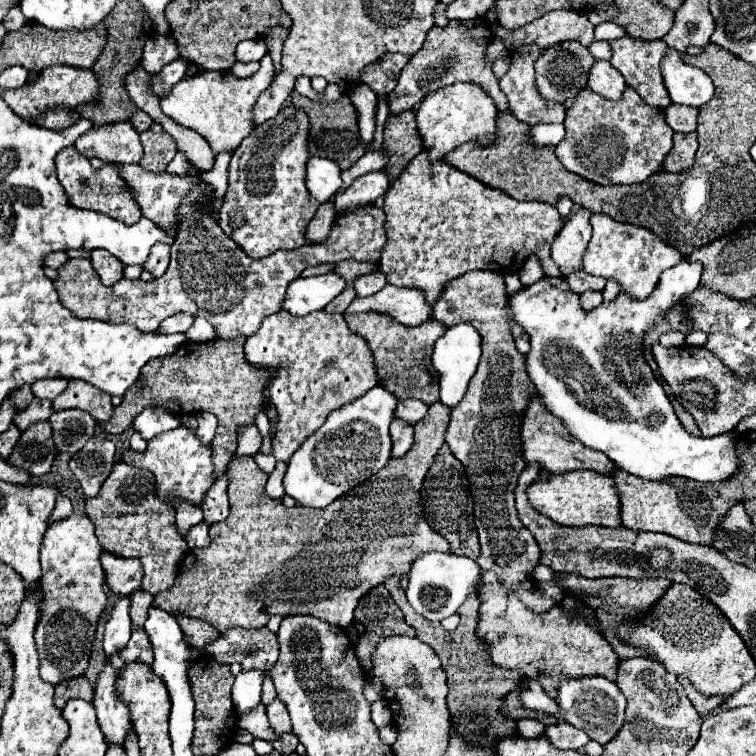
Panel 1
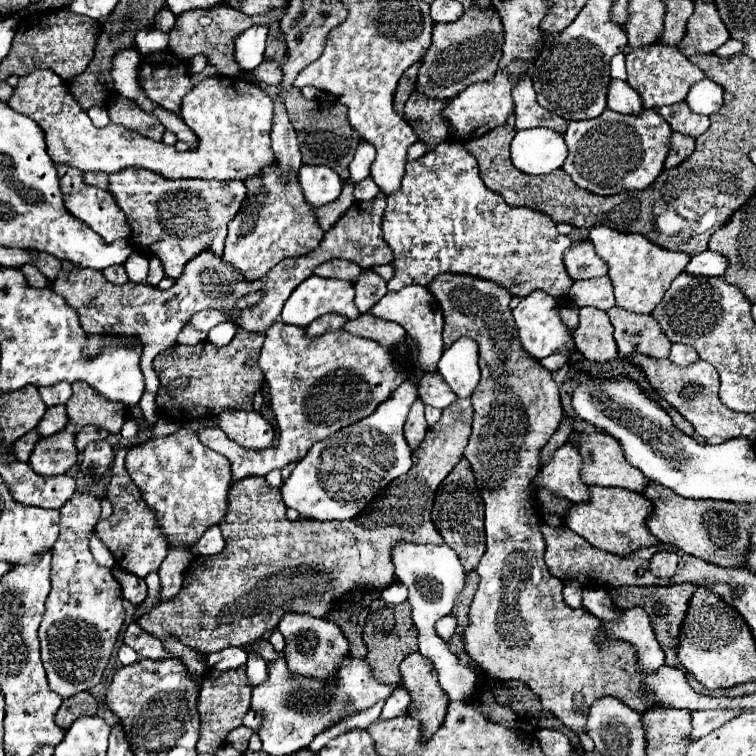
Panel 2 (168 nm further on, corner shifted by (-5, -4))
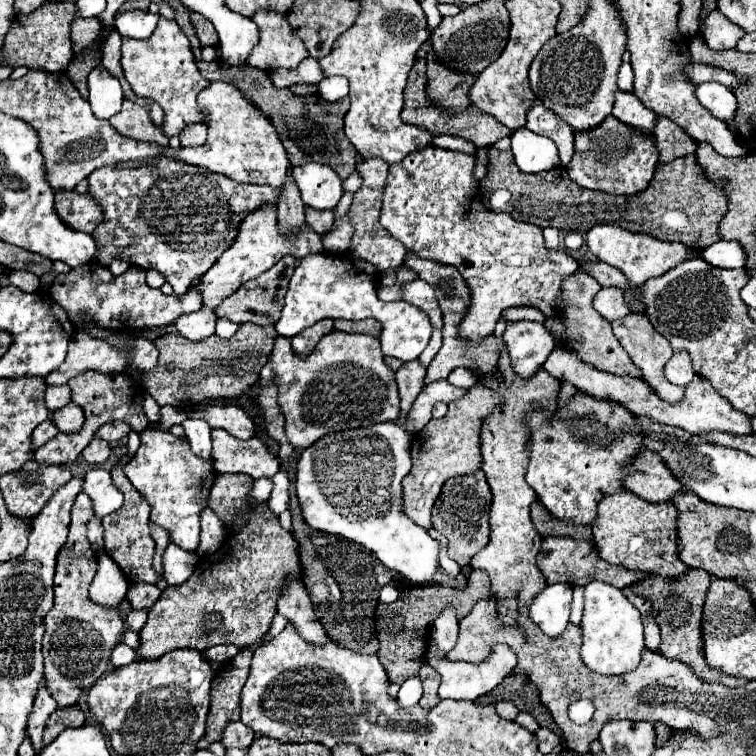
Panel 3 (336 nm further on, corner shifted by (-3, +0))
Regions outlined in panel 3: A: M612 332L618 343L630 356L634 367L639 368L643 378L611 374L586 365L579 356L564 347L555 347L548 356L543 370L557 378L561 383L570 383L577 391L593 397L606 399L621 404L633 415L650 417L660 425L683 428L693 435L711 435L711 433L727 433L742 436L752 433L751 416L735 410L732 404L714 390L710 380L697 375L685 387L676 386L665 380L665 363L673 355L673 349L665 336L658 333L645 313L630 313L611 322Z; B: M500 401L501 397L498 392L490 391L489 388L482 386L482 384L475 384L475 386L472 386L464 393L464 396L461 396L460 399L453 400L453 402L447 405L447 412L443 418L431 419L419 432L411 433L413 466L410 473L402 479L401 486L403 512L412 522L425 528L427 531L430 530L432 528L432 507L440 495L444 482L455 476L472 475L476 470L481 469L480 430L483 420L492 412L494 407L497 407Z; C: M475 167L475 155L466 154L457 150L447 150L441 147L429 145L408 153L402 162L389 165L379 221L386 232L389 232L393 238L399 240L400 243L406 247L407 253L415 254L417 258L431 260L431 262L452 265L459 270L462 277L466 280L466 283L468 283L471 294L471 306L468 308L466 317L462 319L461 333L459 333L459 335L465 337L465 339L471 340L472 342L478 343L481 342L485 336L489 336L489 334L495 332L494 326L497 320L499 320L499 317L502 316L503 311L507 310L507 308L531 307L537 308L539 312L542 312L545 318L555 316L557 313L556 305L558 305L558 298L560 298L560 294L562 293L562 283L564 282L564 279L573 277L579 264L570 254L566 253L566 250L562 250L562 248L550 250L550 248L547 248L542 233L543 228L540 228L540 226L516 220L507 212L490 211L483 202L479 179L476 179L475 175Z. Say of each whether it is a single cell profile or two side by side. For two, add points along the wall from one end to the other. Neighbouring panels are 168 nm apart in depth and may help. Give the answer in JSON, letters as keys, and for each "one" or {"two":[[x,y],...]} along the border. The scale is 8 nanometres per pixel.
{"A":{"two":[[642,379],[661,397],[671,402],[677,401],[682,397],[685,387]]},"B":"one","C":"one"}

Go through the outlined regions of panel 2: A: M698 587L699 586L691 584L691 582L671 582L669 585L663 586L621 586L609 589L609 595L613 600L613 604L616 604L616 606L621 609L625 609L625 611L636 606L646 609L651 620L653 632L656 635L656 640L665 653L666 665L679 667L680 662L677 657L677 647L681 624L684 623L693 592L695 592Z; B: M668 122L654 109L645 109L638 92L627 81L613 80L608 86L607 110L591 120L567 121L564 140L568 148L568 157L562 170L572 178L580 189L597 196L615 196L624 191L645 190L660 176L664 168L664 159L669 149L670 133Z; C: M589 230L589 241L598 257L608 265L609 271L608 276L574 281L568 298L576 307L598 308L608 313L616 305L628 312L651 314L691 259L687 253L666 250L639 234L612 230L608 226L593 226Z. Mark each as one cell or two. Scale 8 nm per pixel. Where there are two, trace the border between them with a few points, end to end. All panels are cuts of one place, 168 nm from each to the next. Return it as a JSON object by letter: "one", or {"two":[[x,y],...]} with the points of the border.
{"A":"one","B":{"two":[[607,109],[626,114],[636,114],[645,109]]},"C":{"two":[[608,276],[612,284],[615,304]]}}

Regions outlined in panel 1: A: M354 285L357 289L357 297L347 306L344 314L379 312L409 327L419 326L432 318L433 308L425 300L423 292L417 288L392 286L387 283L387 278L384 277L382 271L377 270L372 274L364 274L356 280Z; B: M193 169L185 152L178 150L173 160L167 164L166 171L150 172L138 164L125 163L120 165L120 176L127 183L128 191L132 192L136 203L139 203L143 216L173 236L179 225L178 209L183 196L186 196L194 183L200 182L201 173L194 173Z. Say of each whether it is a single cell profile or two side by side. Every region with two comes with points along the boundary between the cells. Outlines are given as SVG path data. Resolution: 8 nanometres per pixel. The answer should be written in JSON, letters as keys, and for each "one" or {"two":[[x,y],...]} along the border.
{"A":{"two":[[387,283],[369,295],[357,296]]},"B":{"two":[[165,171],[176,175],[197,176],[199,178]]}}

